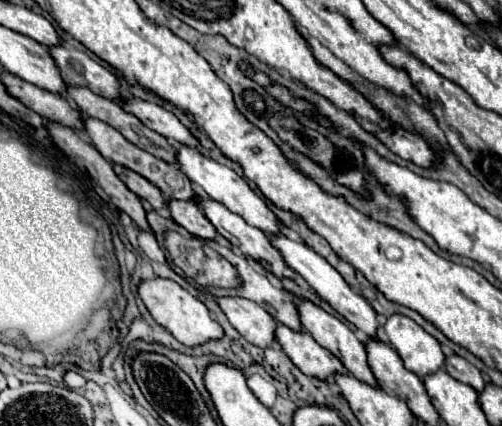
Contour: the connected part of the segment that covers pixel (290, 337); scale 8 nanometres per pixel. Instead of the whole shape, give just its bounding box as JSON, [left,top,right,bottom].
[275,324,343,380]

